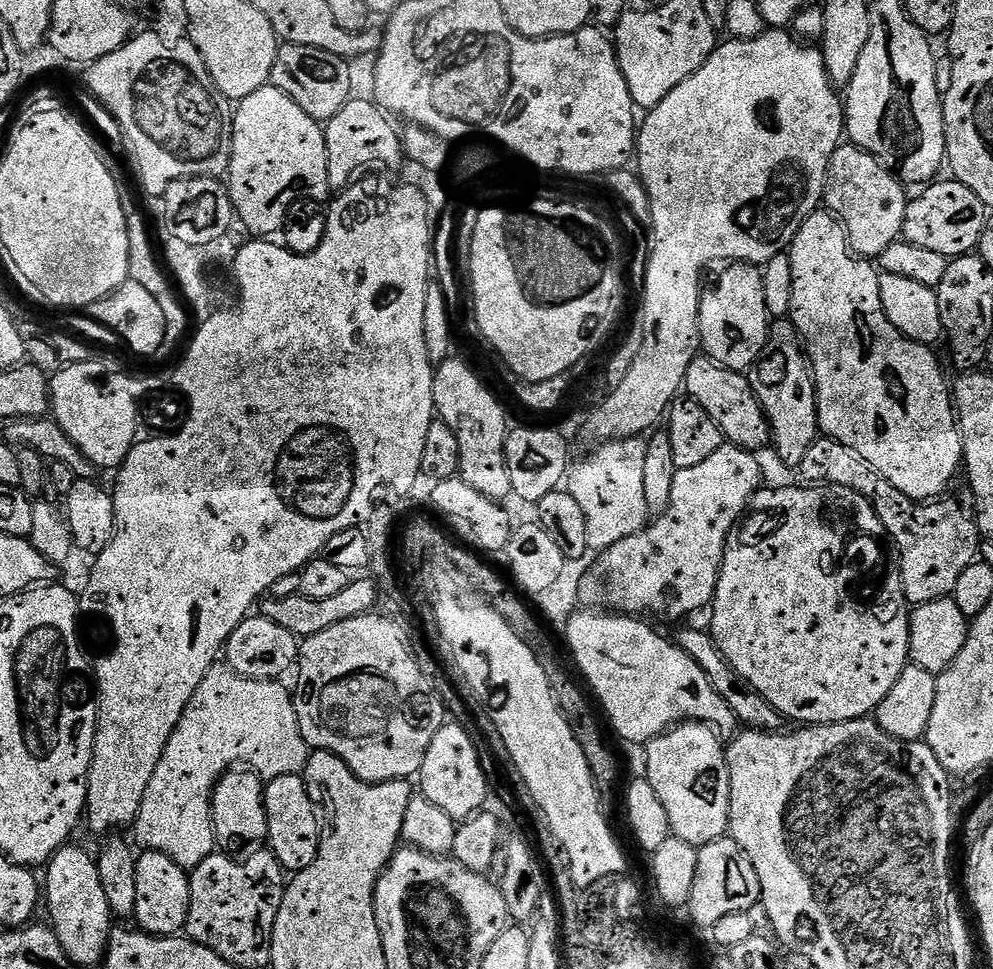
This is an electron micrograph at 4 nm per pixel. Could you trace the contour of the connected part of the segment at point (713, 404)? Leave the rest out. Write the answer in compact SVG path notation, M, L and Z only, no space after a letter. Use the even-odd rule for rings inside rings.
M701 354L694 362L690 362L690 370L686 370L684 388L687 395L718 422L725 441L736 444L740 448L760 450L763 444L767 445L770 440L768 419L764 416L762 406L756 401L752 393L752 384L743 372L731 372L729 368L722 368L712 363L707 356Z

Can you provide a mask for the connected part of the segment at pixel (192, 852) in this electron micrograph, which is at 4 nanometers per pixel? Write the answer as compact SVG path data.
M213 666L206 674L206 678L202 678L202 686L198 686L198 690L194 690L194 698L190 698L178 726L174 726L174 734L170 734L170 742L166 742L166 750L162 750L162 758L158 758L158 766L154 766L154 778L150 778L150 786L146 786L146 798L142 798L140 813L136 816L134 825L136 836L144 843L145 849L166 854L166 858L178 862L178 866L182 866L185 870L197 868L208 856L217 851L216 835L212 825L212 792L222 776L225 776L229 770L235 769L237 766L243 766L245 769L255 772L261 780L267 782L279 776L297 775L303 769L304 765L308 763L310 749L308 743L302 738L302 730L298 726L298 714L296 713L296 701L293 693L289 689L287 692L282 685L283 683L275 680L242 678L227 666Z

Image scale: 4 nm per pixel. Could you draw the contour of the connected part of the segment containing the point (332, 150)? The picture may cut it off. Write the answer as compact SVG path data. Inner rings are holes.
M371 99L368 100L349 100L346 106L342 106L342 110L338 110L338 114L334 114L334 118L330 118L323 125L329 189L347 188L353 183L355 176L352 175L370 167L371 164L385 164L388 168L396 168L400 163L405 163L401 133L398 128L396 132L395 126L391 124L393 121L389 113Z

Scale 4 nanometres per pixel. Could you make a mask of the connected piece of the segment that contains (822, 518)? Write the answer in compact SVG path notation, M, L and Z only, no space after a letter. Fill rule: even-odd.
M813 484L800 488L780 488L771 496L767 490L761 490L754 497L755 507L764 512L780 512L780 525L769 536L748 536L743 540L739 534L728 537L728 548L724 552L724 564L720 567L720 577L716 593L710 605L712 612L712 628L710 635L718 650L738 670L738 674L747 682L753 692L762 694L770 706L774 706L781 716L789 721L797 720L800 726L814 724L841 724L847 720L862 720L871 717L876 707L890 694L890 686L898 682L902 670L910 663L908 654L908 617L910 605L904 597L904 579L900 569L898 549L888 535L886 526L882 526L882 518L874 510L874 506L862 494L837 484Z

